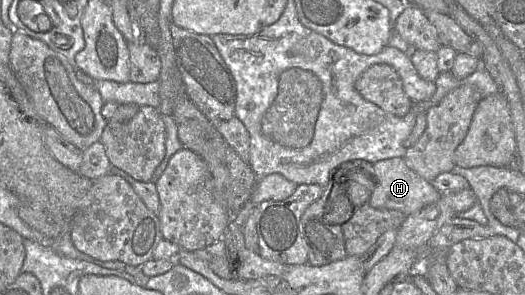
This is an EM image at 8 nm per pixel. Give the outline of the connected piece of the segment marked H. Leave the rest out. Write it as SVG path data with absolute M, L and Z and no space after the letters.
M393 157L373 163L375 183L369 204L376 209L399 210L406 216L439 200L441 193L430 182L410 169L404 157Z

